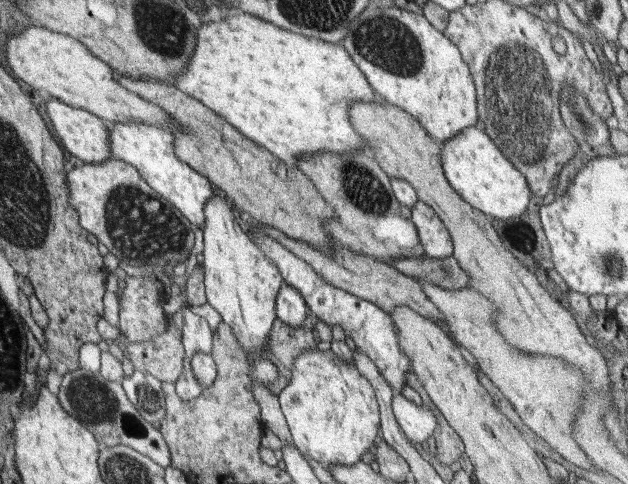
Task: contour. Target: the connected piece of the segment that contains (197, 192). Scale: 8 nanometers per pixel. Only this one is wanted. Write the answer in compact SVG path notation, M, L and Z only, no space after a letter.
M134 121L108 124L108 129L110 129L112 141L112 156L134 166L139 175L160 196L178 208L194 228L203 230L204 220L206 220L203 206L218 190L205 176L196 172L189 164L174 154L175 135L163 128Z

